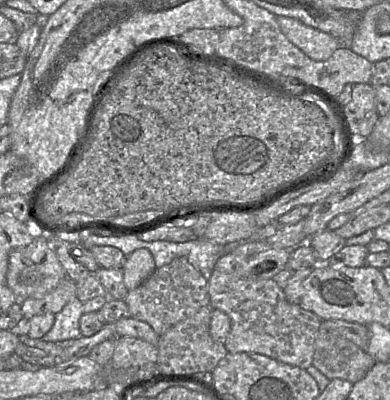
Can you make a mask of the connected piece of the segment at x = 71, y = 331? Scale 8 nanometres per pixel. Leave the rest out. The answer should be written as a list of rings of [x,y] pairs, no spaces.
[[[75,297],[55,314],[52,328],[42,338],[50,342],[79,338],[81,336],[79,321],[82,314],[83,302]]]

